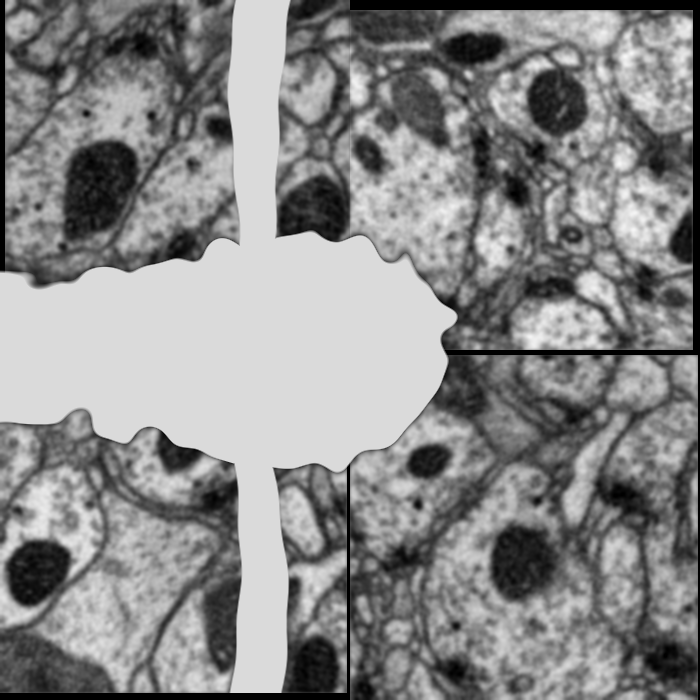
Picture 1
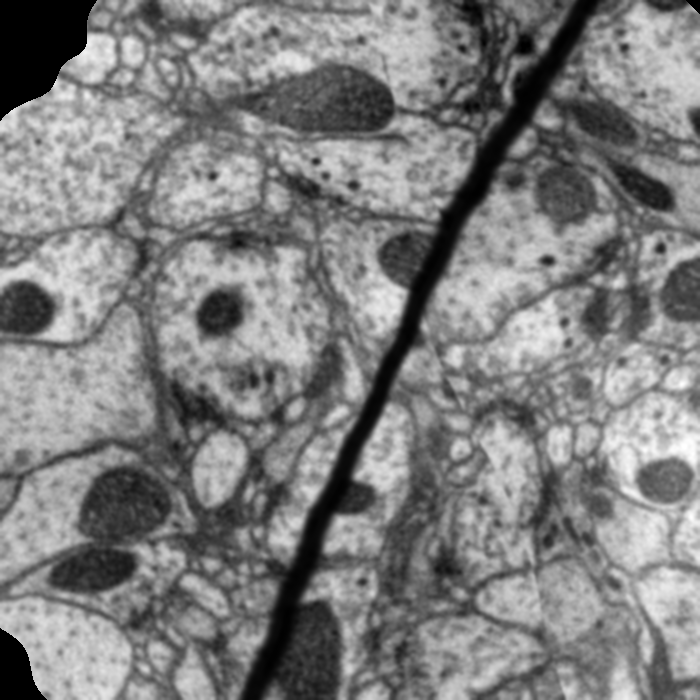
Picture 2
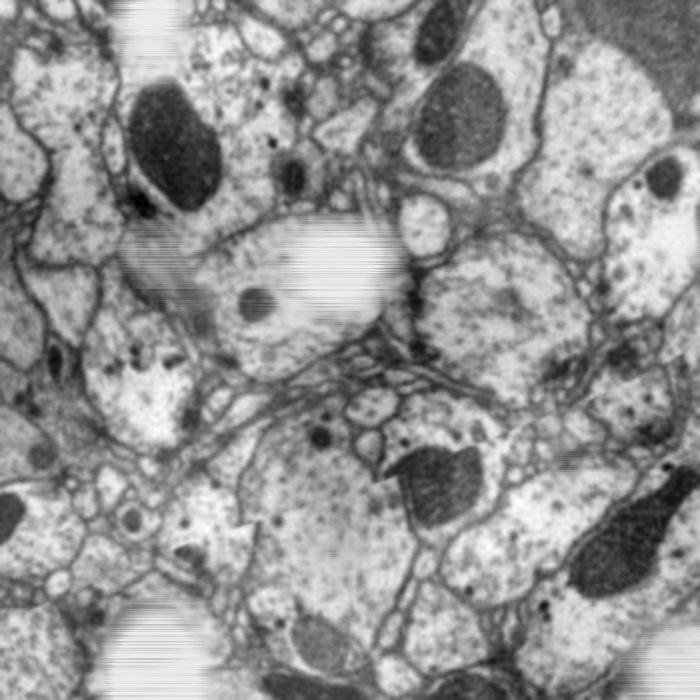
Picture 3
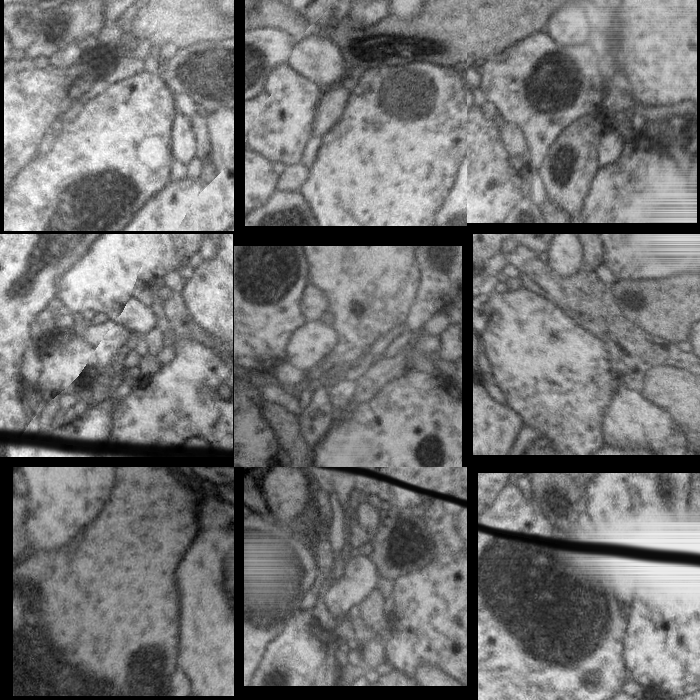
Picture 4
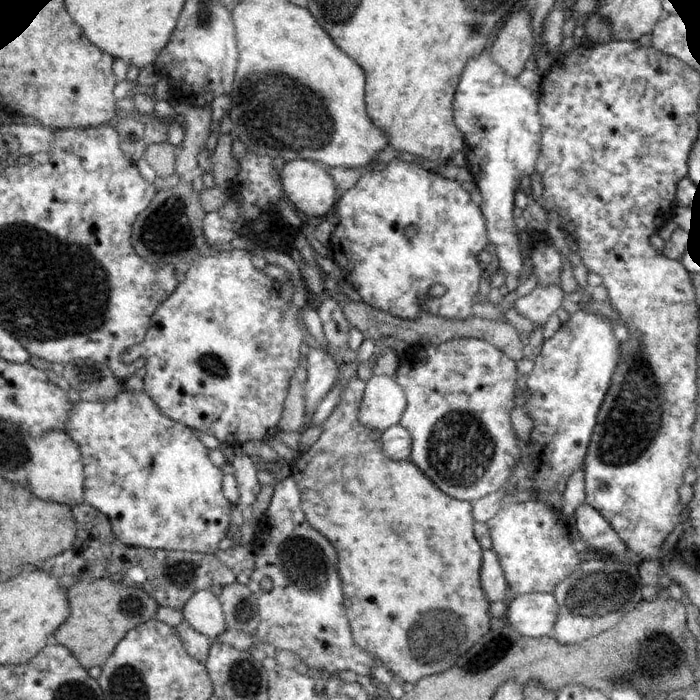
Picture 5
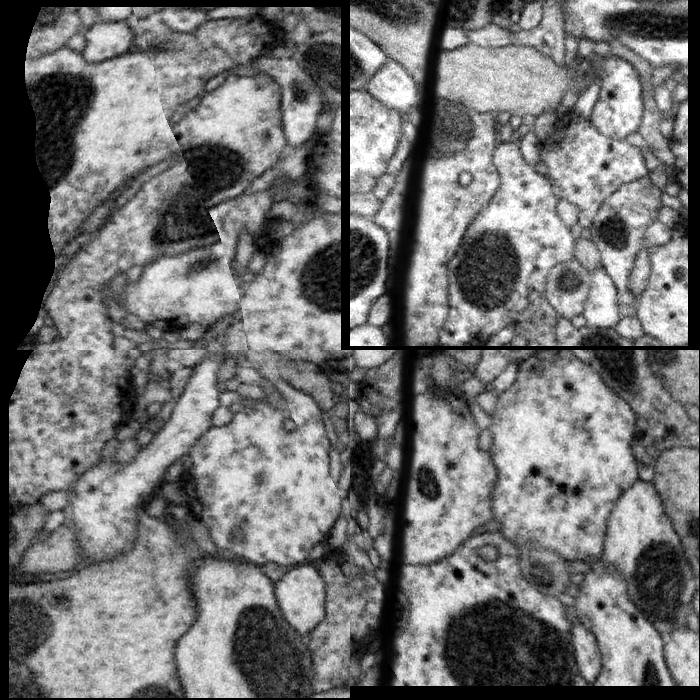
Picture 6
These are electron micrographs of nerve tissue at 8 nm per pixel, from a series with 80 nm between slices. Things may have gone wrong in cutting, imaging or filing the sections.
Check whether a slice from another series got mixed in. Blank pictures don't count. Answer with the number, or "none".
none

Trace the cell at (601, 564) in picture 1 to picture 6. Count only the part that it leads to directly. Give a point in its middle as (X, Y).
(588, 654)

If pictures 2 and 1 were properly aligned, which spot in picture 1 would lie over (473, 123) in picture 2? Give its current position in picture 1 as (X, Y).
(204, 104)

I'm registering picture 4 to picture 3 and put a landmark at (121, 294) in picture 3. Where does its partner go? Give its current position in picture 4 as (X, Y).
(569, 415)

